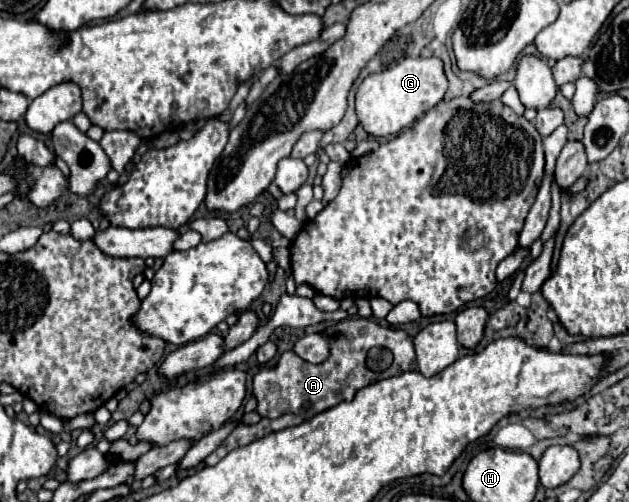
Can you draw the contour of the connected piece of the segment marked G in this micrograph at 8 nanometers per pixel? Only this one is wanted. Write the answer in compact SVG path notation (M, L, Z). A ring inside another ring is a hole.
M405 58L399 64L367 76L355 94L355 110L361 126L375 138L391 136L413 124L439 104L447 92L447 76L441 58Z

